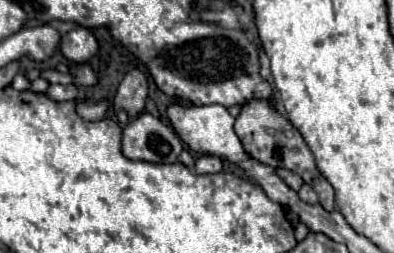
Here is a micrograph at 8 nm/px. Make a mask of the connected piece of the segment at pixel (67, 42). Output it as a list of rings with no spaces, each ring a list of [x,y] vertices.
[[[78,27],[78,29],[62,35],[62,53],[64,53],[64,57],[68,57],[76,63],[84,63],[86,59],[92,59],[98,53],[98,41],[94,39],[94,35],[88,29]]]

